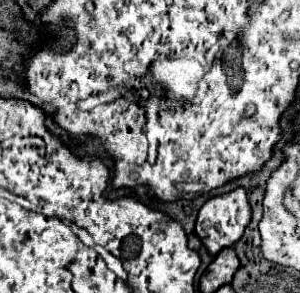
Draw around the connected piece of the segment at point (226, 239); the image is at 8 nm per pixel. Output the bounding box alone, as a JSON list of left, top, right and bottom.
[194,187,250,257]

